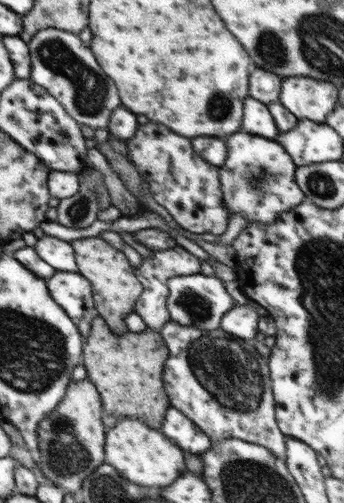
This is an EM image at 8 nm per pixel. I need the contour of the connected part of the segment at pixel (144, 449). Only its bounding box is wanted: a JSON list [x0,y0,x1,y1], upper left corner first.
[104,419,185,487]

